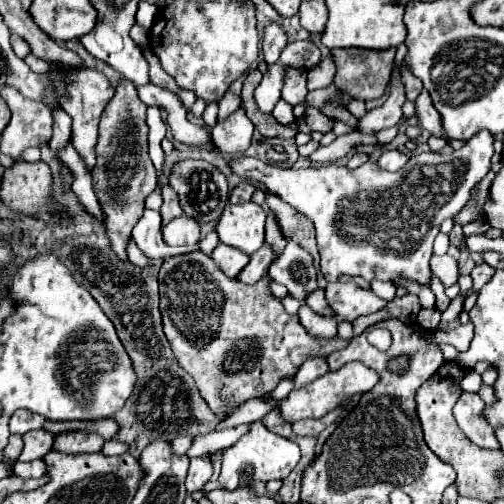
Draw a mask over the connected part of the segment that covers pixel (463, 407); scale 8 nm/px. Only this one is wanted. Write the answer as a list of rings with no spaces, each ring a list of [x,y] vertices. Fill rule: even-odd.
[[[463,393],[453,409],[455,419],[461,427],[461,431],[479,447],[485,449],[499,449],[499,441],[495,437],[493,427],[481,417],[485,409],[485,403],[477,393]]]

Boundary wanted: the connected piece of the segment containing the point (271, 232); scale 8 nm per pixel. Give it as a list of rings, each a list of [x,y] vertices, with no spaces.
[[[271,211],[267,213],[265,241],[267,241],[269,245],[273,245],[273,247],[275,247],[275,253],[281,253],[281,251],[283,251],[283,247],[287,245],[287,239],[283,237],[283,233],[281,233],[281,227],[277,225],[277,221],[275,221],[275,215],[273,215]]]

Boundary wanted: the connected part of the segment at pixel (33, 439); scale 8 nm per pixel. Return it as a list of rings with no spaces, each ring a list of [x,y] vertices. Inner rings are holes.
[[[37,429],[37,431],[25,433],[23,441],[25,441],[25,447],[19,455],[19,461],[35,461],[35,459],[43,459],[45,453],[51,451],[53,435],[45,433],[43,429]]]

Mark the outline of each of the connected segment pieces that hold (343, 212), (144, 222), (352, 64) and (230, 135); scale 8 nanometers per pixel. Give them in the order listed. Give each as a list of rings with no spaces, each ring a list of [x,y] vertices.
[[[479,131],[467,141],[467,145],[449,155],[417,153],[413,155],[403,169],[389,173],[379,169],[377,163],[367,161],[361,167],[349,171],[337,163],[327,167],[309,167],[309,169],[283,169],[271,163],[239,157],[231,161],[231,169],[245,179],[259,181],[267,191],[279,195],[285,203],[295,207],[299,213],[307,215],[317,231],[317,247],[321,255],[321,273],[327,281],[337,281],[339,275],[359,275],[365,281],[381,279],[395,281],[397,277],[409,277],[423,285],[429,285],[431,269],[429,259],[433,255],[433,241],[439,233],[443,219],[453,219],[469,201],[471,189],[489,173],[493,157],[493,135],[489,131]]]
[[[145,209],[139,223],[133,227],[133,241],[149,259],[167,259],[198,250],[199,245],[169,247],[161,237],[161,215],[159,211]]]
[[[333,49],[337,73],[335,85],[353,99],[377,99],[385,93],[393,71],[395,49]]]
[[[237,109],[229,119],[217,121],[211,141],[215,149],[225,157],[237,157],[233,153],[245,153],[251,145],[253,135],[253,123],[247,119],[243,109]]]

